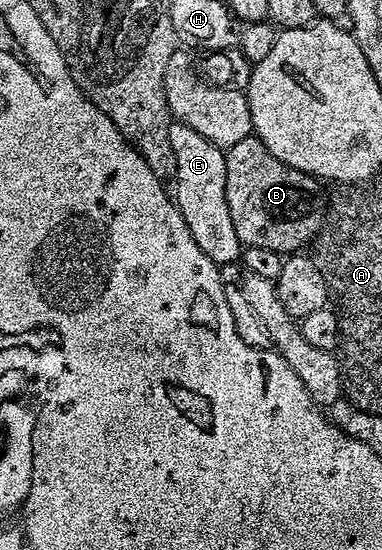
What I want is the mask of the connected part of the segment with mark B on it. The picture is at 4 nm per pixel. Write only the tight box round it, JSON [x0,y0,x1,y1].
[224,133,328,253]

